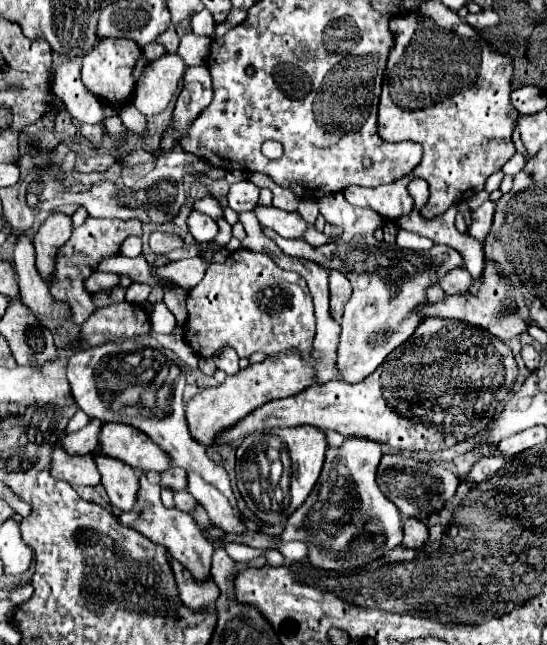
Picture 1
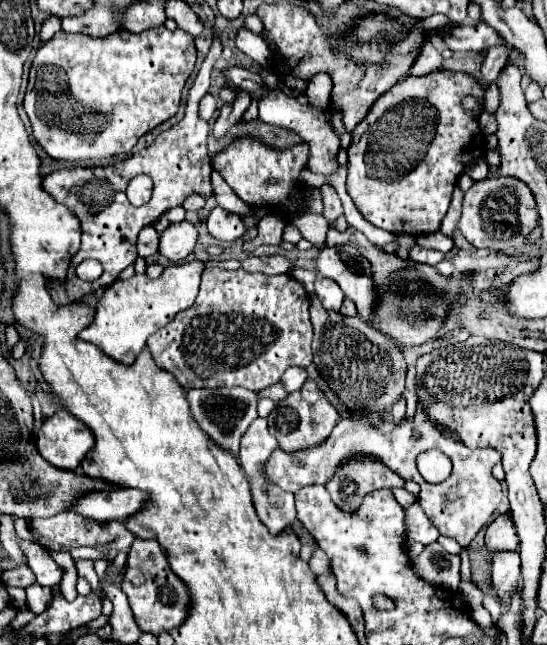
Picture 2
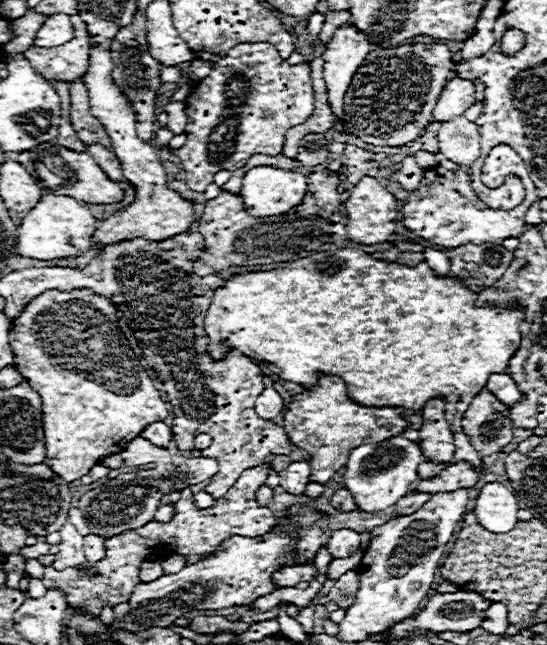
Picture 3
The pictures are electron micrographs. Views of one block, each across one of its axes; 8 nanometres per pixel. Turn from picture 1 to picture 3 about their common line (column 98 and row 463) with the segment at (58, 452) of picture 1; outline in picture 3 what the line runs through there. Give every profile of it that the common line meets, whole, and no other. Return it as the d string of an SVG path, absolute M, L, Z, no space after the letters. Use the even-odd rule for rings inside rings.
M342 248L336 252L318 252L314 256L290 262L288 268L278 268L272 272L250 272L244 276L232 276L230 280L226 280L226 284L222 288L216 290L214 298L212 298L212 306L208 310L206 316L206 332L212 340L212 352L216 358L226 354L226 348L222 346L222 338L226 338L232 348L240 350L244 356L252 358L252 360L260 360L264 362L272 374L302 384L306 388L312 388L314 384L314 374L336 374L340 376L346 384L348 384L348 394L362 406L398 406L398 408L408 408L408 410L422 410L426 406L426 402L430 398L446 398L446 420L450 424L450 430L454 432L454 460L468 460L472 464L480 464L482 466L482 458L478 456L478 452L472 448L468 436L462 432L460 420L464 416L464 412L468 410L472 398L484 390L486 380L492 372L506 372L510 358L516 354L516 350L520 348L522 342L522 334L520 334L520 322L524 320L524 310L514 304L508 308L498 308L498 306L474 306L476 302L476 292L468 290L466 286L462 286L456 278L450 276L436 276L436 272L426 264L420 262L418 266L402 266L396 262L384 262L384 260L374 260L370 254L360 252L356 248Z

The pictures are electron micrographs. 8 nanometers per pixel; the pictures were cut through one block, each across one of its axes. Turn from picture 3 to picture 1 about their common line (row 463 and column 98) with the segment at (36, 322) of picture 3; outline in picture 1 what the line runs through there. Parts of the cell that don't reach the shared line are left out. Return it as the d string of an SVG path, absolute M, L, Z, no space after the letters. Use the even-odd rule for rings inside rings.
M110 38L110 40L102 40L96 48L92 48L92 52L88 52L84 56L84 64L82 64L82 82L84 86L96 94L102 102L106 102L112 108L122 108L128 104L128 100L132 98L134 90L136 90L136 82L134 82L134 68L138 64L142 56L140 46L136 44L136 40L130 38Z

